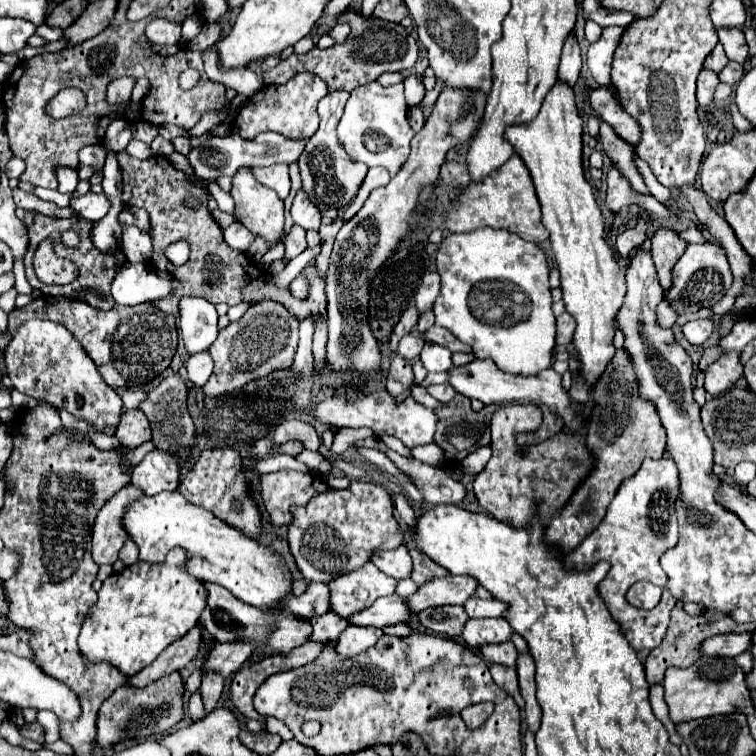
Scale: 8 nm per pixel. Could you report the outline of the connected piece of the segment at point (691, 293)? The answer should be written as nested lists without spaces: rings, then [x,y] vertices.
[[[707,241],[703,245],[689,243],[683,257],[673,267],[673,283],[669,289],[665,289],[665,299],[677,311],[677,315],[683,315],[687,311],[697,313],[703,307],[713,307],[725,295],[731,283],[733,277],[729,271],[725,249],[721,249],[721,245],[717,245],[715,241]]]

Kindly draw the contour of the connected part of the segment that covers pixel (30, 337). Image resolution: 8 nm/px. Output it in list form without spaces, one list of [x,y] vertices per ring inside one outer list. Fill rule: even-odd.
[[[33,319],[17,329],[5,351],[9,379],[13,387],[33,399],[49,401],[51,405],[69,411],[79,421],[91,425],[91,431],[105,433],[107,427],[117,427],[123,401],[113,387],[105,383],[93,361],[83,353],[79,341],[59,323]]]

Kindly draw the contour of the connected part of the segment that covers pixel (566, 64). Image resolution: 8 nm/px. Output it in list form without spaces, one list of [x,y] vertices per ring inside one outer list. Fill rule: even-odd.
[[[569,35],[563,47],[561,63],[559,63],[559,83],[565,83],[573,87],[579,79],[581,71],[581,55],[579,55],[579,45],[575,43],[575,37]]]

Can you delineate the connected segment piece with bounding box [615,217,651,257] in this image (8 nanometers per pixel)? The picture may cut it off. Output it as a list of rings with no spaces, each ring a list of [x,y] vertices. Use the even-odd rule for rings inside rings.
[[[643,217],[643,219],[639,219],[639,223],[637,223],[633,229],[623,231],[623,233],[617,237],[617,245],[615,245],[617,251],[619,251],[619,255],[629,257],[633,249],[641,247],[643,241],[647,239],[647,229],[649,229],[649,225],[651,225],[651,219],[649,219],[649,217]]]

